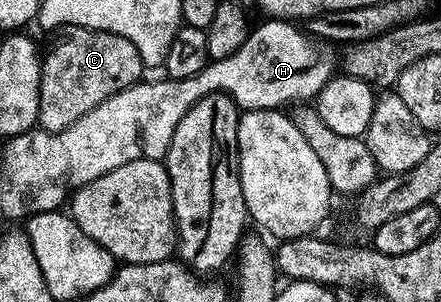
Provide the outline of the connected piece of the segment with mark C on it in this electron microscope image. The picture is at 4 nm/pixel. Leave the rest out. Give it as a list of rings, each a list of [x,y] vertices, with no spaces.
[[[67,26],[54,33],[51,45],[41,56],[38,127],[45,132],[65,130],[77,118],[89,114],[105,98],[140,83],[143,59],[129,38],[98,32],[92,28]]]

